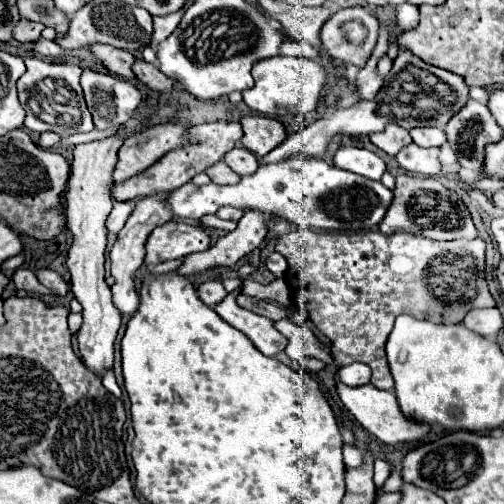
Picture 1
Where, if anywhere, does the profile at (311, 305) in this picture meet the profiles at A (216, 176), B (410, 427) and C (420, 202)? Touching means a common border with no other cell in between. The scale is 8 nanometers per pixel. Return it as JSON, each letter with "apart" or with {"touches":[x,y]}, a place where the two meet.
{"A":"apart","B":{"touches":[381,388]},"C":{"touches":[423,236]}}

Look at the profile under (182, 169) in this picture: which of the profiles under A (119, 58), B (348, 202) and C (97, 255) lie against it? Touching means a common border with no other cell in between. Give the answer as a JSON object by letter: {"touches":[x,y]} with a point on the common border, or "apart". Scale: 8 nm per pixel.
{"A":"apart","B":{"touches":[180,187]},"C":{"touches":[110,192]}}

